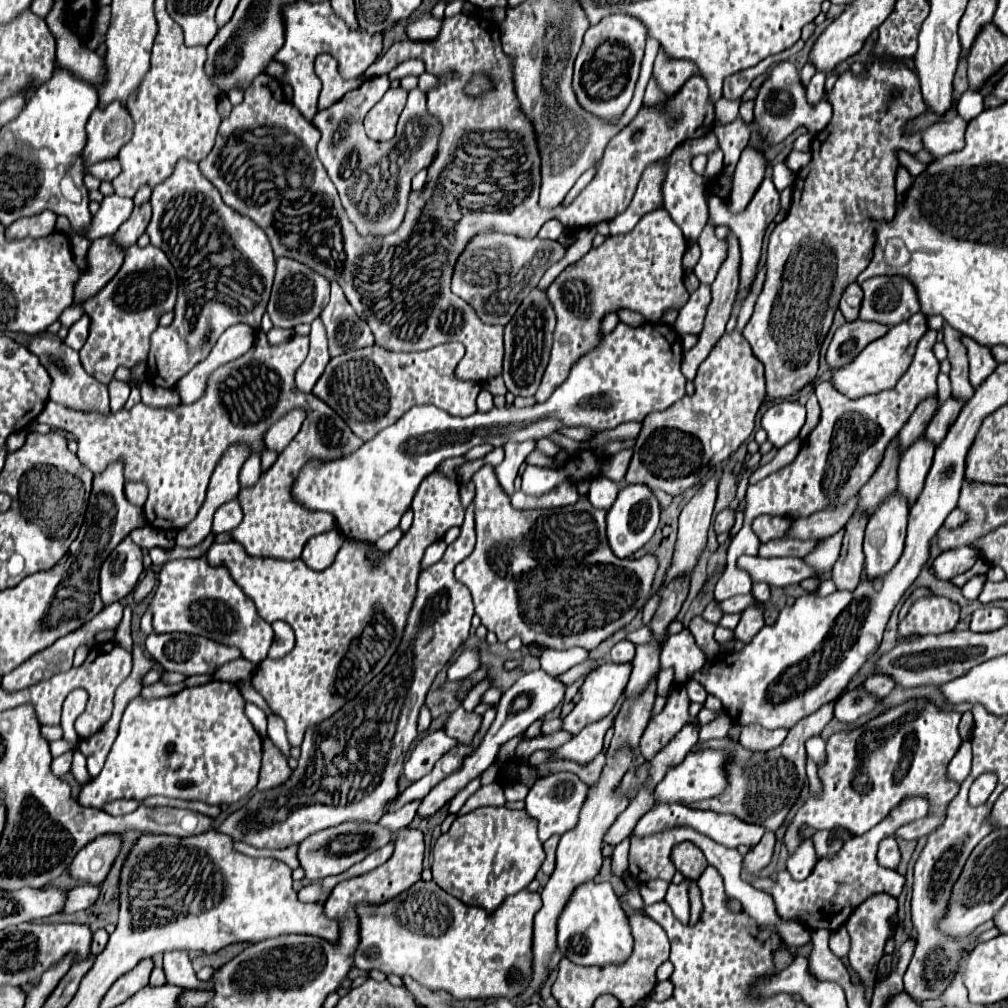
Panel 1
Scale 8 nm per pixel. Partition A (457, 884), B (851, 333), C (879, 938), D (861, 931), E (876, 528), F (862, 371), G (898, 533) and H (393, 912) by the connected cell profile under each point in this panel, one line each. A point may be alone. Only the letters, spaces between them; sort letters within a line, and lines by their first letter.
A
B
C D
E G
F
H

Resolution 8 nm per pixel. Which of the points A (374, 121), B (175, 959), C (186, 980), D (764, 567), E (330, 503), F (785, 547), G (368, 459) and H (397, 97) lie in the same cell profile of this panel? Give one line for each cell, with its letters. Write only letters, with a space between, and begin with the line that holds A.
A H
B C
D
E G
F

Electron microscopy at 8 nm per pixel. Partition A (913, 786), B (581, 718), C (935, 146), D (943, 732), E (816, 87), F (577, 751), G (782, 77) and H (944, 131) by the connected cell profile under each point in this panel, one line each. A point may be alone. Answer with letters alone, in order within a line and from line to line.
A D
B
C H
E
F
G

